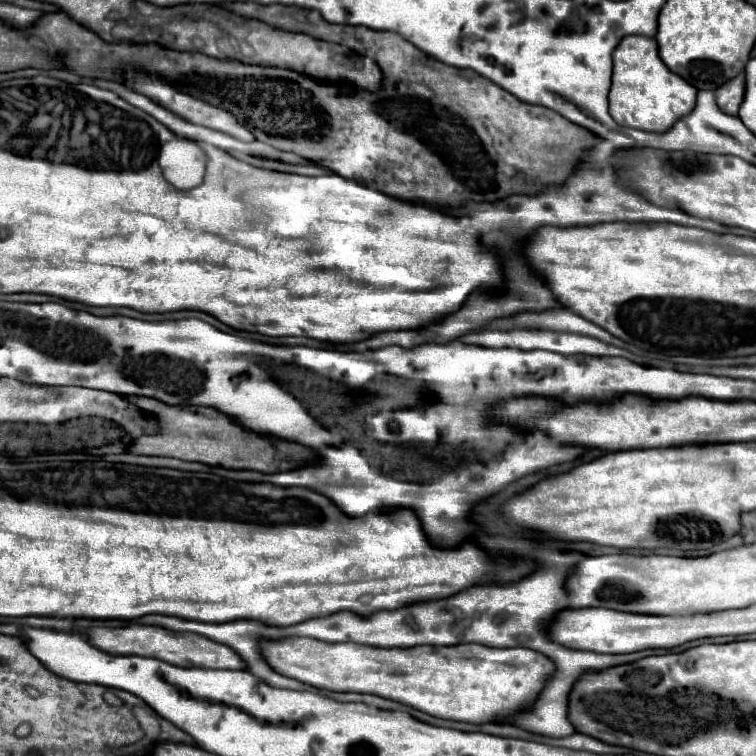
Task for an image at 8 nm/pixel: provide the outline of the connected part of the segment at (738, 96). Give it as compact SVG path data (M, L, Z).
M738 74L734 80L728 80L726 84L722 84L722 88L716 90L716 102L722 112L730 116L738 114L738 108L744 100L744 86L746 86L744 74Z

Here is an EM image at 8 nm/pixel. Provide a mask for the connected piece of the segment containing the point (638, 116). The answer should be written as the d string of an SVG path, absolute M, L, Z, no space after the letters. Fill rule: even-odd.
M626 36L616 46L614 74L610 88L610 116L616 124L644 132L666 132L680 118L688 116L696 104L696 88L662 64L656 40L648 36Z

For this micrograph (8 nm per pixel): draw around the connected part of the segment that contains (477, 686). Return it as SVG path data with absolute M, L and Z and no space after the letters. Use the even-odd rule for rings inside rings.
M310 638L262 640L260 652L278 674L308 686L332 692L376 694L402 702L436 718L472 724L494 722L516 710L528 708L552 674L552 662L528 648L488 648L480 644L458 644L446 648L374 648L360 644L326 644Z

